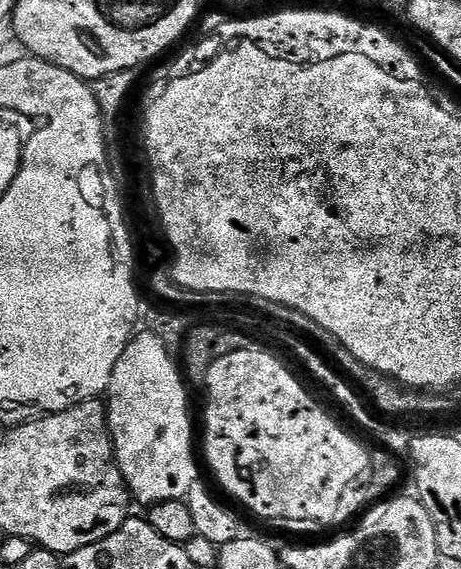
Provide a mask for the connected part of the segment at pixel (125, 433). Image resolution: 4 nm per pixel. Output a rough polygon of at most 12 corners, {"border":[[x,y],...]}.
{"border":[[139,337],[105,394],[115,461],[143,507],[201,477],[183,385]]}

